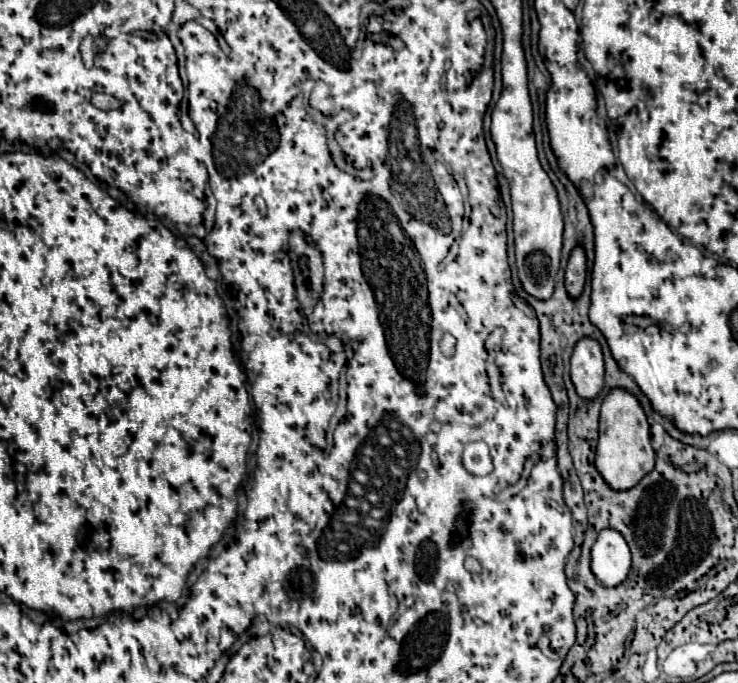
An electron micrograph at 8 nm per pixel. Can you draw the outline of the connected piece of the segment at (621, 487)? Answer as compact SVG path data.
M612 389L602 403L600 439L596 447L594 465L608 487L614 491L628 491L636 487L644 475L654 469L654 451L650 445L650 425L634 395L624 389Z

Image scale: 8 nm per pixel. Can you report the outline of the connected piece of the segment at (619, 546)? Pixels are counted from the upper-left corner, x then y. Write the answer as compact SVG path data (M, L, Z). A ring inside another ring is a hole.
M604 529L592 547L590 569L604 587L618 587L630 571L630 549L614 529Z

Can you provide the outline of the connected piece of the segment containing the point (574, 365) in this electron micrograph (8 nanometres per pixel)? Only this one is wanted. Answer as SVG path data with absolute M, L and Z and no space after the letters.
M580 339L570 359L570 377L582 399L596 399L604 385L604 361L594 339Z

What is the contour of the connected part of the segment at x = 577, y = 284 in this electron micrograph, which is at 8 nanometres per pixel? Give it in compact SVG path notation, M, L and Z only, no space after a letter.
M576 247L566 267L566 291L572 299L576 299L582 293L584 281L586 281L586 255L582 247Z

